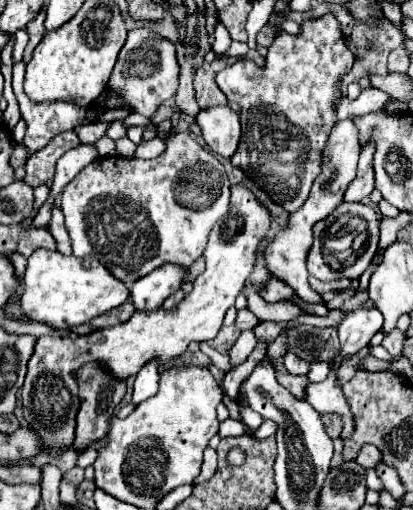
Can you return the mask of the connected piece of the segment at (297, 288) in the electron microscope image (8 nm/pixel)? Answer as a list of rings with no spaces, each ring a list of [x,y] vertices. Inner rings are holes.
[[[353,120],[339,122],[331,132],[323,170],[317,176],[317,180],[313,182],[307,202],[287,218],[287,226],[283,230],[279,230],[275,234],[275,238],[267,244],[267,248],[263,250],[265,268],[271,272],[271,276],[275,276],[283,284],[287,284],[305,302],[317,302],[317,304],[321,302],[321,296],[317,292],[311,292],[311,288],[307,284],[307,276],[309,276],[307,274],[307,252],[313,244],[313,224],[319,220],[325,220],[325,216],[329,216],[337,208],[337,204],[341,204],[345,188],[349,186],[349,182],[353,180],[353,176],[357,172],[359,152],[361,152],[361,146],[359,146],[357,128],[355,128]]]

